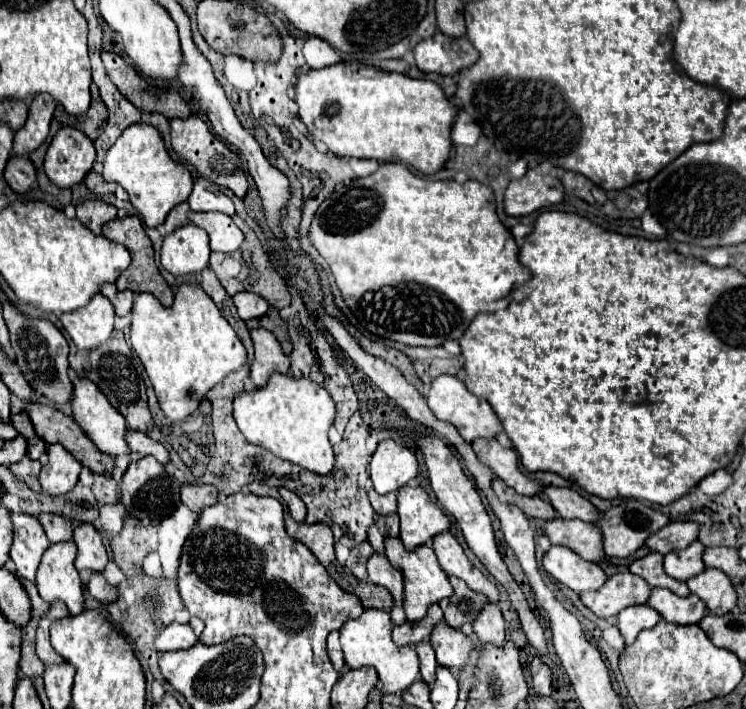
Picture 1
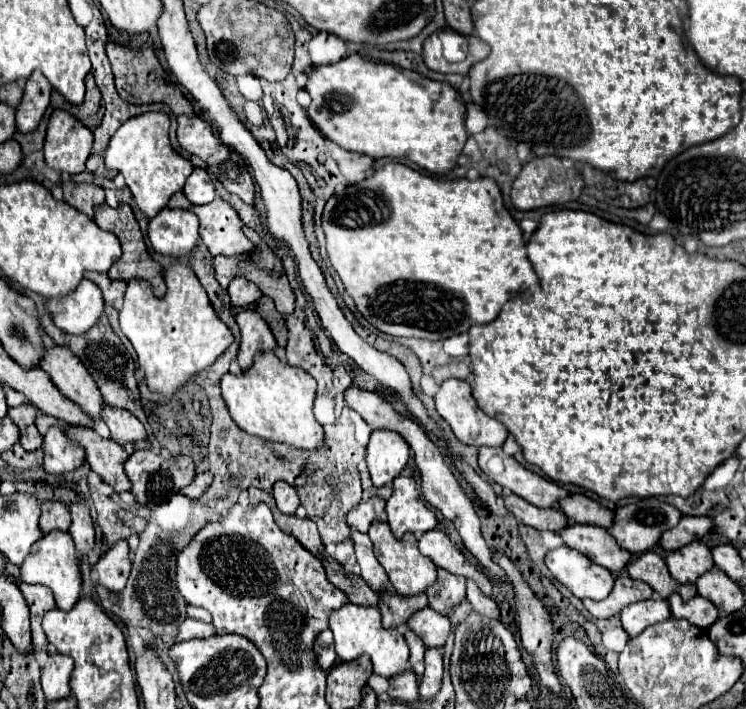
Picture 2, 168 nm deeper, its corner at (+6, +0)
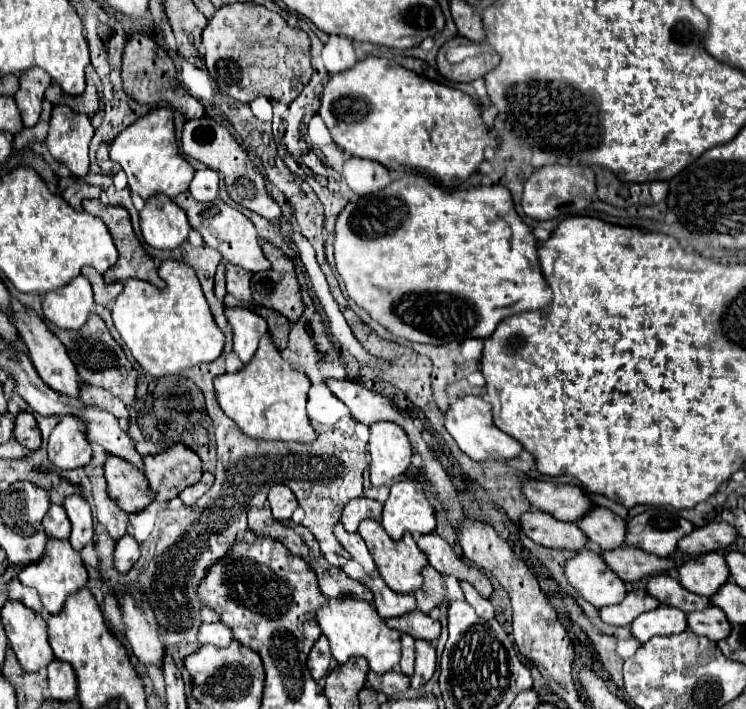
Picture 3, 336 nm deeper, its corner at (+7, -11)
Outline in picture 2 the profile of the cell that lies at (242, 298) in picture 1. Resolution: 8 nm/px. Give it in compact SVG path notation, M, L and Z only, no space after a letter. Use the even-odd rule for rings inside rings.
M243 276L233 278L227 292L231 296L231 304L237 308L251 308L261 298L261 290Z

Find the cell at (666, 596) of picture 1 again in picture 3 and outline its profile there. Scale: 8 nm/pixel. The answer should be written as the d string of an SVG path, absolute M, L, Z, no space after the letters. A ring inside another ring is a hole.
M706 607L704 611L692 611L688 613L688 629L692 629L696 635L704 635L710 641L720 641L728 637L730 623L718 607Z

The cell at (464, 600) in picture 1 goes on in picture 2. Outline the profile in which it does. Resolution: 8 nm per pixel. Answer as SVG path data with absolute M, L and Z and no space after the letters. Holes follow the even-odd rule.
M437 568L437 582L427 588L427 596L429 608L443 614L445 608L459 604L465 598L465 578Z

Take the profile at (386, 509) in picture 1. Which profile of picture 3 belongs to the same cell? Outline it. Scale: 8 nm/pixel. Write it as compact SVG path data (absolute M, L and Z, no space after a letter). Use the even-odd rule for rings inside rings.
M368 469L364 473L364 495L378 501L378 503L384 503L388 499L388 489L390 487L372 487L370 479L368 479Z

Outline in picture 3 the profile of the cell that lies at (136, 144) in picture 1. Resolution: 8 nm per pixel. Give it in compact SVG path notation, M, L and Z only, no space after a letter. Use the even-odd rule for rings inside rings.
M162 107L150 111L140 121L128 125L110 145L110 159L118 163L128 175L128 189L148 201L154 195L166 195L170 199L188 191L194 177L194 167L178 153L174 135L174 115L172 109Z

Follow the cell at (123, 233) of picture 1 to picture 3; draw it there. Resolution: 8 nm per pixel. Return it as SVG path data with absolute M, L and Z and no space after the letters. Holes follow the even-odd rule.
M90 199L90 201L84 201L84 211L90 213L90 215L94 215L94 217L100 217L100 219L106 223L106 227L108 227L112 239L114 239L114 245L116 245L116 249L118 249L118 253L120 253L118 263L116 263L110 271L104 273L104 281L106 281L106 283L126 281L126 279L134 277L134 279L144 279L144 281L156 285L158 289L164 289L164 281L158 277L158 269L156 269L152 257L144 251L144 247L142 247L140 241L136 239L136 235L134 235L134 231L132 231L132 225L130 225L130 215L128 215L128 211L126 211L124 207L112 207L112 205L106 207L106 205L102 205L98 199Z

